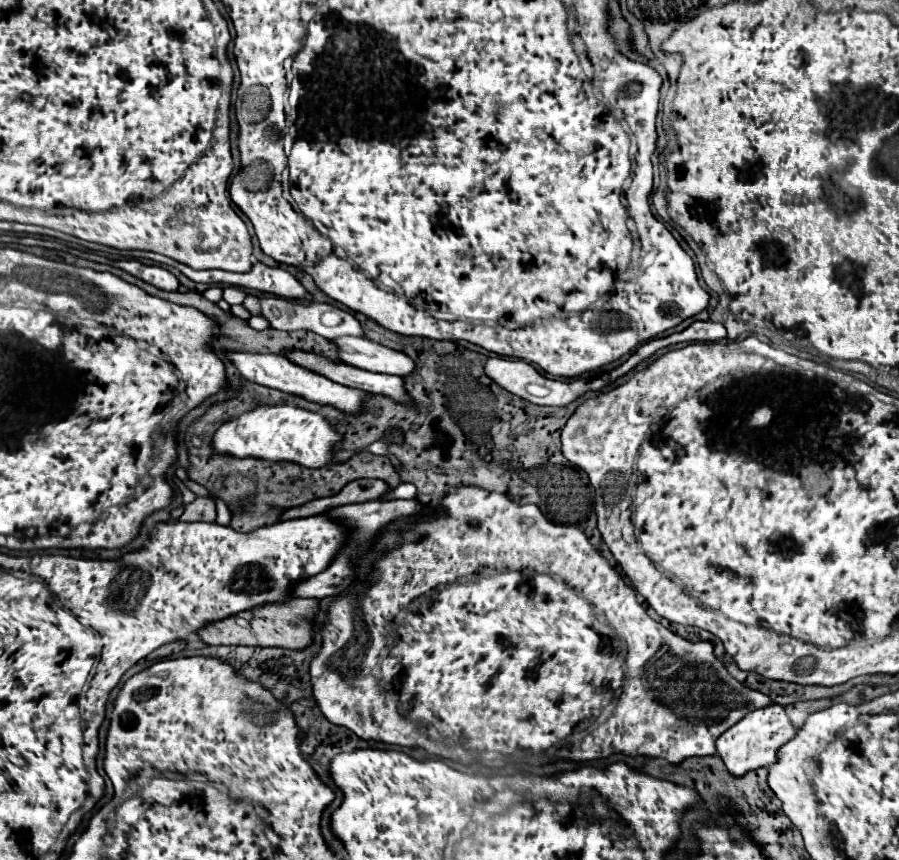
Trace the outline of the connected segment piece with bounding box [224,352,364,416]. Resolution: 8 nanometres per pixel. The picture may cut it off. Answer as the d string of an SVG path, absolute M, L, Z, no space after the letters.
M224 352L224 354L246 380L252 380L252 382L258 382L258 384L264 384L264 386L270 386L270 388L278 388L278 390L284 390L284 392L290 392L290 394L298 394L298 396L304 396L304 398L320 402L320 404L332 404L346 414L356 416L356 414L362 412L364 394L360 390L330 382L328 378L324 378L320 374L314 374L310 370L304 370L304 368L292 364L282 354L252 354L252 352Z

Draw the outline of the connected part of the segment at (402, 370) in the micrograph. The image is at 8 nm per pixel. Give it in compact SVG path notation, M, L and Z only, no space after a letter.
M344 336L330 340L336 350L338 358L344 364L368 370L368 372L382 372L382 374L396 374L404 376L414 370L414 362L396 350L390 350L382 344L376 344L368 338L356 338L356 336Z

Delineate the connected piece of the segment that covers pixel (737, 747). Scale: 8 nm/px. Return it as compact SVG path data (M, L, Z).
M768 704L760 710L746 714L740 722L736 722L732 728L728 728L716 740L716 750L718 750L718 754L722 754L724 766L732 776L744 776L748 770L774 764L778 748L782 744L786 744L788 740L792 740L794 734L796 734L796 728L788 722L784 708L778 704Z

